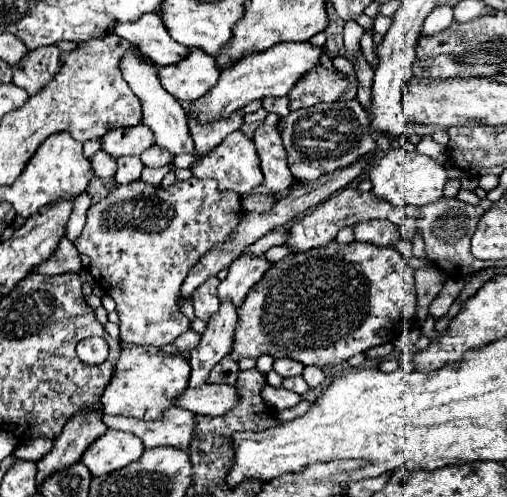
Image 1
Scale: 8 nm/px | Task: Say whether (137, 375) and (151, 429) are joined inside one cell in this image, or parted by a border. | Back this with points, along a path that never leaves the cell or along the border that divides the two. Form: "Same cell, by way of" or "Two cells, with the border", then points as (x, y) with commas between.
Two cells, with the border (105, 415), (133, 416), (144, 420), (159, 420), (160, 418), (162, 418), (163, 413), (168, 408), (174, 407), (175, 405)

